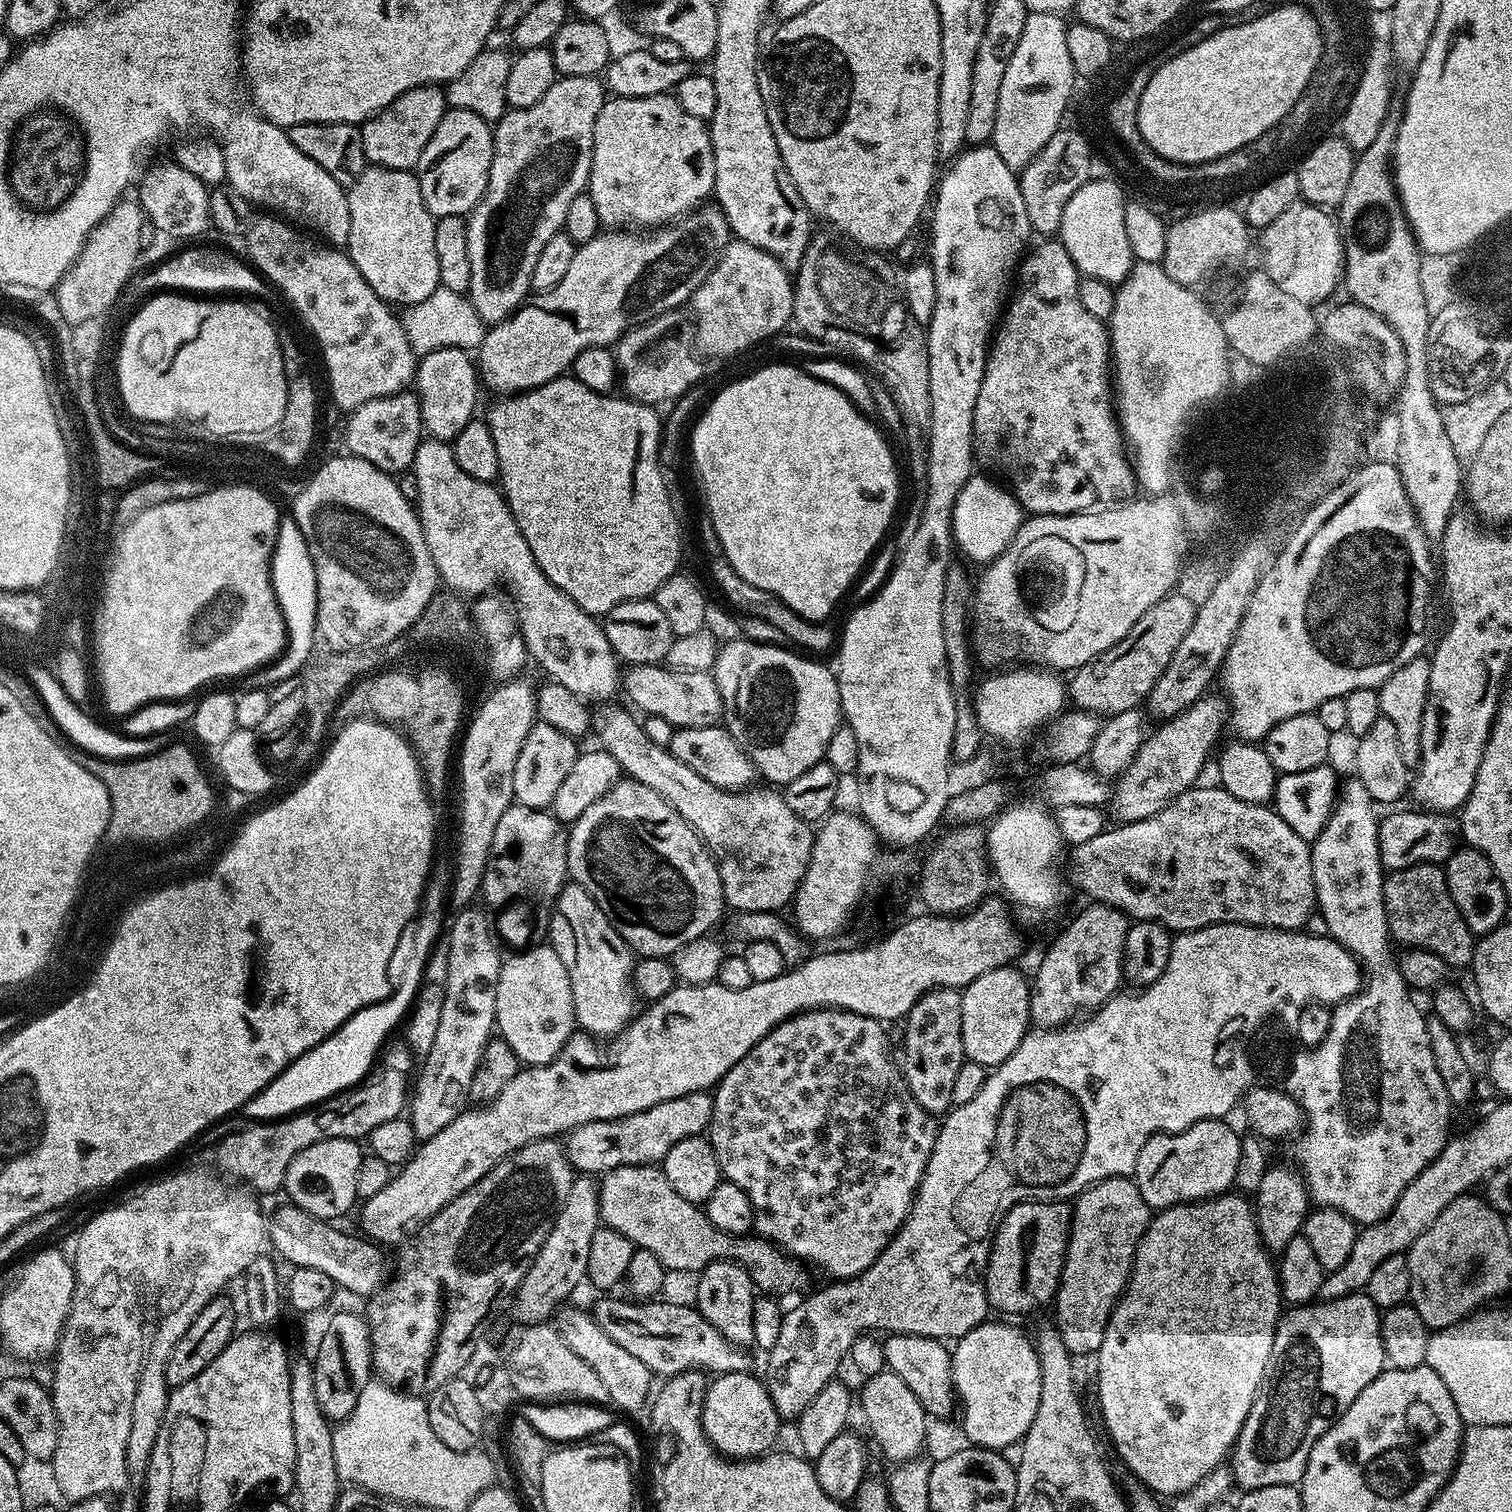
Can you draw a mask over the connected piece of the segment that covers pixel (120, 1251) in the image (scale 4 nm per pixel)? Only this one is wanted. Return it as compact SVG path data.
M192 1168L189 1172L176 1172L173 1176L168 1176L165 1180L156 1180L153 1184L148 1184L145 1186L141 1192L136 1192L133 1196L128 1196L120 1205L114 1208L108 1208L105 1212L100 1212L88 1225L84 1228L84 1240L80 1240L76 1244L76 1260L74 1256L74 1267L76 1269L76 1289L74 1290L74 1298L72 1299L72 1308L68 1312L68 1317L64 1323L64 1328L60 1332L60 1342L56 1346L56 1351L54 1353L54 1369L55 1376L53 1378L53 1384L50 1389L52 1396L53 1406L56 1407L56 1414L59 1420L59 1432L57 1434L57 1448L53 1452L53 1456L50 1459L53 1466L54 1475L58 1480L58 1487L64 1496L65 1501L75 1502L78 1500L89 1500L95 1496L107 1497L108 1492L124 1492L132 1484L132 1475L135 1472L143 1473L148 1466L148 1459L152 1453L152 1447L154 1442L158 1438L158 1430L162 1426L164 1421L164 1411L168 1405L168 1397L170 1395L170 1389L168 1383L166 1382L166 1366L168 1365L168 1359L170 1354L174 1350L174 1346L182 1338L182 1334L186 1334L186 1330L189 1330L190 1324L194 1322L195 1316L207 1306L207 1304L214 1299L216 1296L221 1295L225 1291L227 1284L231 1280L239 1281L243 1277L244 1273L248 1271L248 1267L256 1258L262 1255L266 1248L266 1216L260 1213L260 1204L255 1200L257 1197L253 1195L247 1187L244 1186L232 1186L236 1188L227 1188L223 1184L225 1181L221 1179L219 1175L211 1176L204 1168Z

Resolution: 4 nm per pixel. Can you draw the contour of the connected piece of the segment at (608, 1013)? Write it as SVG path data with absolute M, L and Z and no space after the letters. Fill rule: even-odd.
M565 883L553 904L546 936L552 939L551 948L562 958L566 974L570 974L576 1023L589 1036L614 1037L638 1012L638 997L632 987L634 953L581 884Z

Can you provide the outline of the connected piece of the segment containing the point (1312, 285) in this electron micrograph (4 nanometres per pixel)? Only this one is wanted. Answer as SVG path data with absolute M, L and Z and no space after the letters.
M1297 202L1270 226L1259 229L1262 269L1286 294L1311 306L1317 306L1342 284L1344 242L1335 219L1317 204Z

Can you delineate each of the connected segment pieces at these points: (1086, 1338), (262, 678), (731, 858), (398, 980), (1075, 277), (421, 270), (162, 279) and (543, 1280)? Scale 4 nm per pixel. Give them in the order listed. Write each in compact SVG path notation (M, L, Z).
M1111 1176L1109 1180L1099 1180L1075 1197L1072 1229L1068 1231L1068 1249L1064 1255L1064 1269L1060 1275L1060 1288L1054 1297L1054 1327L1060 1333L1066 1350L1072 1353L1073 1357L1091 1357L1100 1351L1108 1320L1112 1317L1112 1309L1116 1307L1116 1301L1123 1296L1124 1289L1128 1286L1128 1277L1132 1274L1132 1259L1136 1257L1136 1248L1153 1215L1153 1209L1149 1208L1142 1198L1135 1179L1126 1176Z
M281 519L276 531L276 546L272 550L272 589L276 592L276 601L284 613L286 643L284 651L263 668L251 673L250 680L256 686L271 686L286 678L296 676L304 671L309 663L308 655L312 652L312 639L317 639L316 626L316 575L306 546L306 538L296 525L295 519Z
M604 702L592 712L592 728L599 747L609 752L631 779L650 786L692 829L716 861L722 882L724 903L738 912L775 912L791 905L812 857L814 828L790 806L783 795L771 787L753 786L747 790L719 788L701 778L690 766L678 762L667 748L646 738L646 730L627 707Z
M440 855L435 857L416 919L408 923L406 929L399 935L398 944L390 956L387 974L393 990L389 993L389 997L382 1003L371 1004L355 1012L334 1035L328 1036L318 1046L304 1052L287 1070L276 1076L258 1095L244 1104L243 1115L246 1114L250 1120L256 1122L287 1118L315 1104L320 1104L339 1092L347 1091L363 1081L375 1065L384 1040L398 1022L401 1023L405 1019L423 985L422 976L432 946L439 934L441 937L444 928L442 912L444 904L446 908L453 871L449 859L447 862Z
M1048 238L1040 242L1040 245L1038 245L1036 249L1034 248L1035 247L1021 259L1018 265L1018 283L1015 285L1014 295L1007 301L1006 311L1003 313L1002 319L999 321L998 327L995 329L990 341L988 361L986 362L986 370L982 378L982 390L978 390L978 402L974 406L974 434L972 435L974 456L979 463L981 460L986 467L993 468L994 471L1001 472L1001 474L1005 476L1003 479L1006 481L1007 487L1010 489L1012 495L1015 496L1016 501L1020 504L1021 508L1024 509L1025 513L1035 514L1036 516L1075 516L1077 512L1103 512L1105 508L1118 508L1121 504L1129 503L1129 501L1137 495L1138 485L1136 482L1136 469L1132 467L1129 453L1126 451L1124 434L1120 430L1118 417L1114 411L1114 372L1110 367L1110 328L1105 321L1094 318L1094 314L1090 314L1090 310L1086 310L1086 306L1082 306L1082 298L1080 297L1082 274L1077 270L1076 264L1070 258L1066 246L1060 243L1059 239Z
M368 166L365 167L364 173L358 178L358 182L354 182L354 186L347 189L347 193L348 205L350 206L350 238L346 245L346 251L348 257L354 262L354 266L358 266L362 278L366 278L370 290L374 290L374 294L378 294L392 306L397 306L396 304L400 304L399 306L417 304L426 298L430 298L430 294L434 294L434 290L440 287L440 279L438 278L438 254L434 250L434 226L436 225L436 220L432 215L432 211L424 204L422 186L418 182L415 171Z
M196 246L187 247L190 249L170 257L150 273L142 273L143 271L135 273L120 291L120 296L114 305L115 309L119 309L125 314L131 313L148 295L157 290L173 290L192 294L237 294L240 296L246 296L246 293L260 296L265 290L268 290L267 281L245 261L242 263L238 259L216 250L192 247Z
M592 1174L577 1175L546 1242L542 1242L542 1250L538 1250L530 1270L514 1293L516 1316L524 1326L545 1323L558 1306L567 1301L564 1299L580 1283L585 1283L590 1262L590 1242L594 1242L594 1234L600 1227L600 1185L597 1177Z

